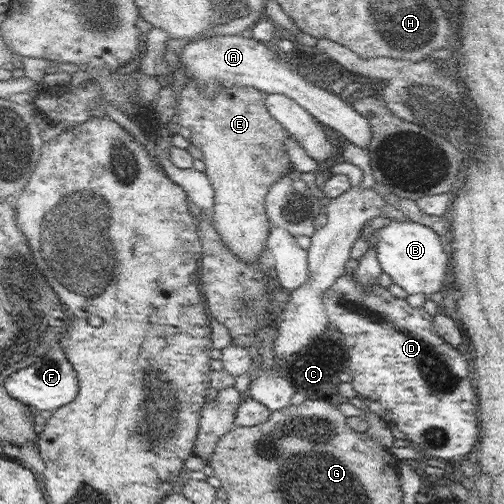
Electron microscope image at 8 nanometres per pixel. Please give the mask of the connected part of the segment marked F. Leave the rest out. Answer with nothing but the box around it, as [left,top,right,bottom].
[5,347,80,410]

